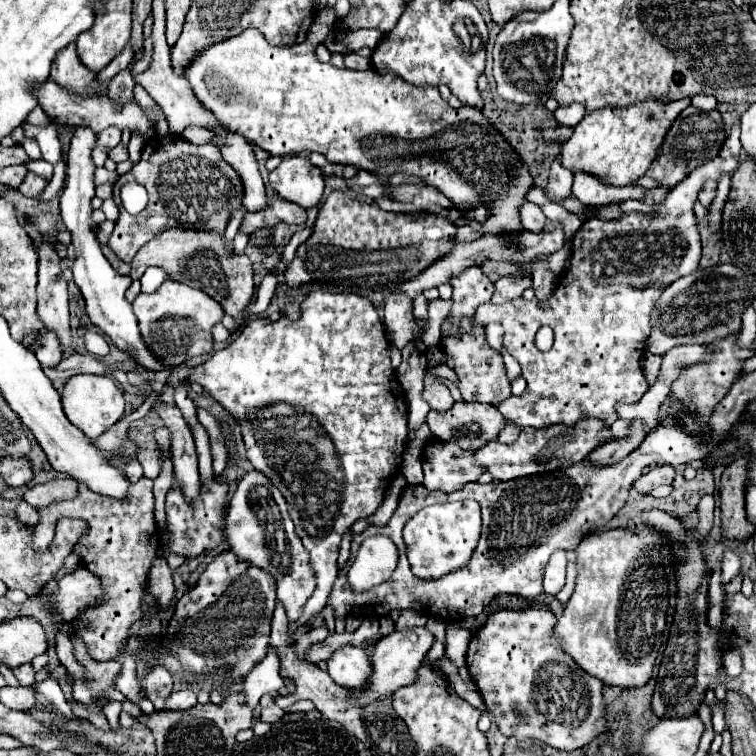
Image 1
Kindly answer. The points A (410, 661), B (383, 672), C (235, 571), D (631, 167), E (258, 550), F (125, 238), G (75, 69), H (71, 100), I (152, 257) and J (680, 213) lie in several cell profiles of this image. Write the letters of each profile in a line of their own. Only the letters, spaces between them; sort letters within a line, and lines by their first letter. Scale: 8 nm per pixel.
A B
C
D
E
F
G
H
I
J

